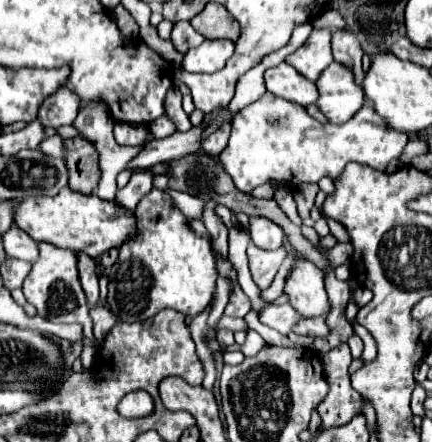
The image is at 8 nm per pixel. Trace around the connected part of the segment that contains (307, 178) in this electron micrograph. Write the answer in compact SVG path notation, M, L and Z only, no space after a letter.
M265 93L235 115L229 145L221 151L219 161L231 175L235 187L249 193L265 183L299 187L303 183L319 183L323 177L337 181L351 161L383 171L389 161L401 157L407 143L409 135L391 129L371 105L363 105L357 115L343 125L321 125L305 113L305 107Z

